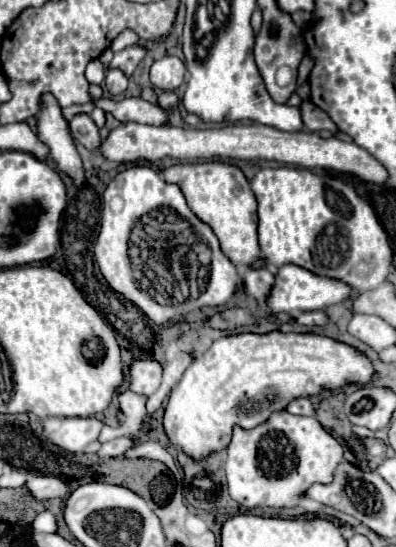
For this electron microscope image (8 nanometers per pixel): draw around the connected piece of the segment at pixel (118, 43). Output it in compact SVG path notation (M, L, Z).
M125 29L125 31L121 31L121 33L113 39L111 49L113 49L113 53L117 53L117 51L121 51L121 49L129 47L129 45L135 45L135 43L139 43L137 33L135 33L135 31L131 31L131 29Z

